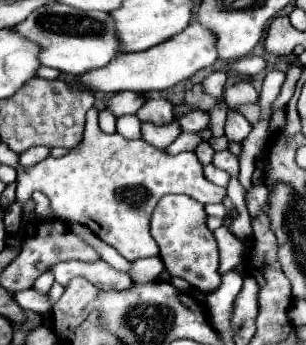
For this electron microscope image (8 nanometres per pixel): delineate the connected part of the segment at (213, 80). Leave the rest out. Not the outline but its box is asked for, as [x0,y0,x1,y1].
[204,71,226,99]

